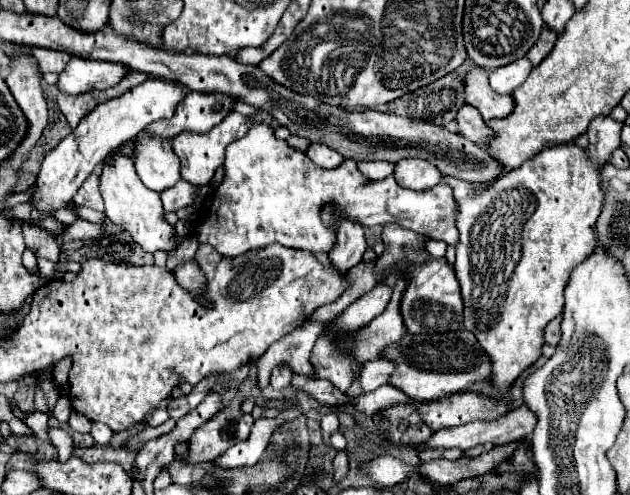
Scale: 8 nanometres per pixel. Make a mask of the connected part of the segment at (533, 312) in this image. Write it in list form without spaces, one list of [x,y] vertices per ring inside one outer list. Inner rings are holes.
[[[552,144],[552,146],[546,146],[540,154],[536,154],[534,158],[526,160],[520,168],[508,172],[506,176],[498,178],[494,184],[486,186],[484,190],[474,190],[474,184],[470,182],[462,182],[458,178],[452,178],[452,176],[444,176],[444,182],[450,184],[454,188],[454,196],[458,198],[458,206],[460,206],[460,216],[456,218],[456,228],[460,230],[460,240],[456,244],[456,262],[454,262],[454,270],[456,270],[456,276],[460,280],[460,288],[462,288],[462,298],[464,298],[464,328],[468,332],[472,332],[480,346],[484,348],[486,356],[490,358],[492,362],[492,372],[490,372],[490,382],[492,386],[496,388],[496,392],[508,392],[512,388],[512,384],[516,382],[516,378],[526,370],[530,368],[540,356],[542,356],[542,346],[546,344],[544,342],[544,328],[550,320],[554,320],[556,316],[560,316],[564,312],[564,288],[570,280],[570,274],[574,270],[574,266],[582,264],[586,258],[590,258],[590,254],[594,254],[596,250],[596,234],[594,234],[594,224],[596,224],[596,218],[600,214],[600,208],[602,208],[602,190],[600,190],[600,170],[596,164],[592,164],[588,158],[586,158],[586,152],[574,144]],[[528,210],[534,210],[530,216],[526,214]]]

